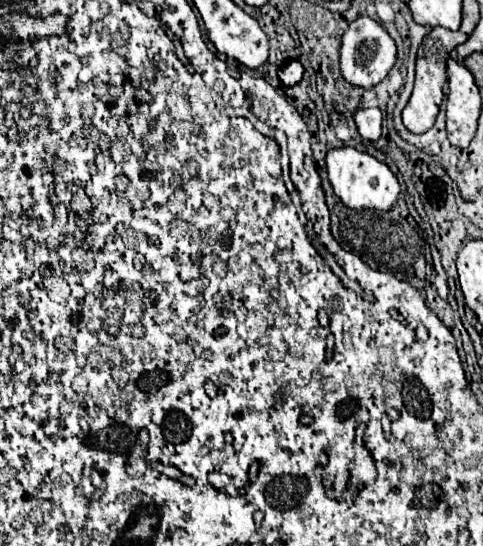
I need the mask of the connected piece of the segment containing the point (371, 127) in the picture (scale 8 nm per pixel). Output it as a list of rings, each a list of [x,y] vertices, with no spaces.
[[[370,107],[370,109],[360,109],[356,115],[356,126],[362,139],[366,141],[378,141],[382,135],[383,115],[380,109]]]

